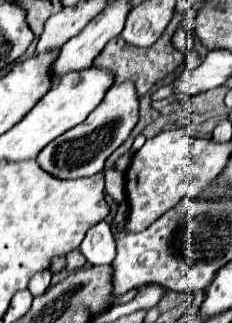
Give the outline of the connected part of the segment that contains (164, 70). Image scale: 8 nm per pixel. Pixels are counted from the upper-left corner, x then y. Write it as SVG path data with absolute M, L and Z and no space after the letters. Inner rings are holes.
M164 36L160 40L160 44L154 44L150 48L134 48L134 46L126 44L122 38L114 38L106 44L106 48L96 58L96 66L116 72L116 84L132 80L138 88L138 96L144 96L146 92L152 90L152 86L156 82L160 82L168 72L174 72L176 66L180 66L184 62L184 54L178 48L174 48L170 38L172 36Z

